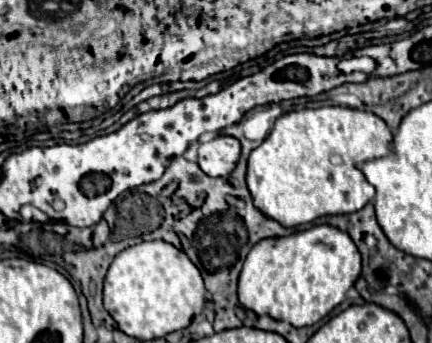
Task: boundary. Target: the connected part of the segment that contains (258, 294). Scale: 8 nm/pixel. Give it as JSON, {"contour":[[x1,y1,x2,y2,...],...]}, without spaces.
{"contour":[[316,225,282,239,264,239,254,245,240,273,238,299,256,315,288,321,294,327,318,323,344,301,348,289,360,277,360,253,344,231]]}

